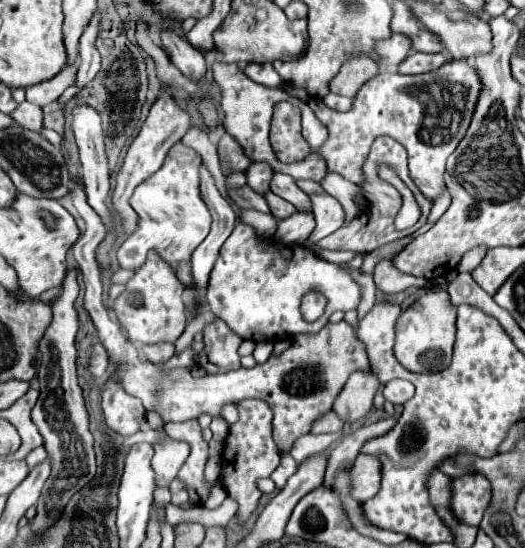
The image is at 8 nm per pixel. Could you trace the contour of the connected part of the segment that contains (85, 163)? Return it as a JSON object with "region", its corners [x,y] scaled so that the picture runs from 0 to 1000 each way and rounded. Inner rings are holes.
{"region":[[[156,188],[137,199],[137,235],[145,246],[145,265],[152,272],[152,297],[156,297],[156,327],[164,341],[164,356],[171,363],[171,374],[187,392],[194,392],[194,403],[210,414],[213,411],[213,385],[202,374],[202,359],[210,349],[210,308],[206,308],[206,283],[202,283],[202,265],[198,265],[198,239],[194,239],[194,217],[190,206]]]}

